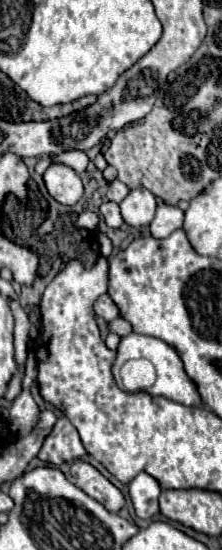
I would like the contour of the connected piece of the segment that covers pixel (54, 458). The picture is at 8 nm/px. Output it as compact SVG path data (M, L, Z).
M73 427L73 433L51 433L47 437L47 445L41 447L37 457L47 465L59 467L63 463L81 459L85 455L87 451L79 439L79 433Z

